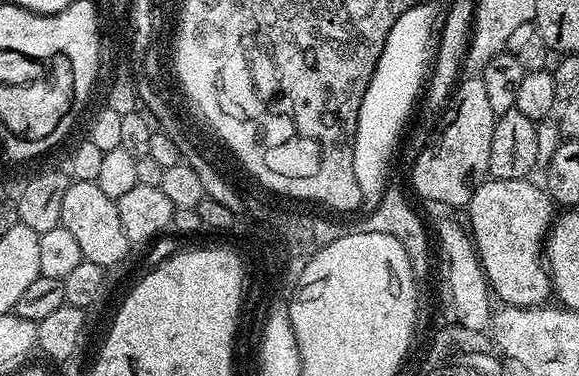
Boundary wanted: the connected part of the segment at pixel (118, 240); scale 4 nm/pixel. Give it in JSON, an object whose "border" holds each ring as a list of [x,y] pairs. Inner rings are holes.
{"border":[[[72,181],[65,186],[58,204],[60,226],[78,243],[81,256],[89,263],[111,269],[128,255],[130,244],[118,217],[115,200],[111,199],[95,182]]]}

